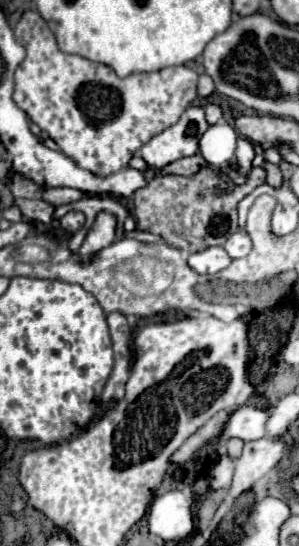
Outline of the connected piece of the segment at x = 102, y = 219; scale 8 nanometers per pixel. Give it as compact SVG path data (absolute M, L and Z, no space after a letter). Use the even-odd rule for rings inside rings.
M100 212L96 216L94 226L88 230L86 240L80 246L80 262L88 264L102 248L110 246L116 236L114 236L114 228L116 228L116 216L110 212Z

